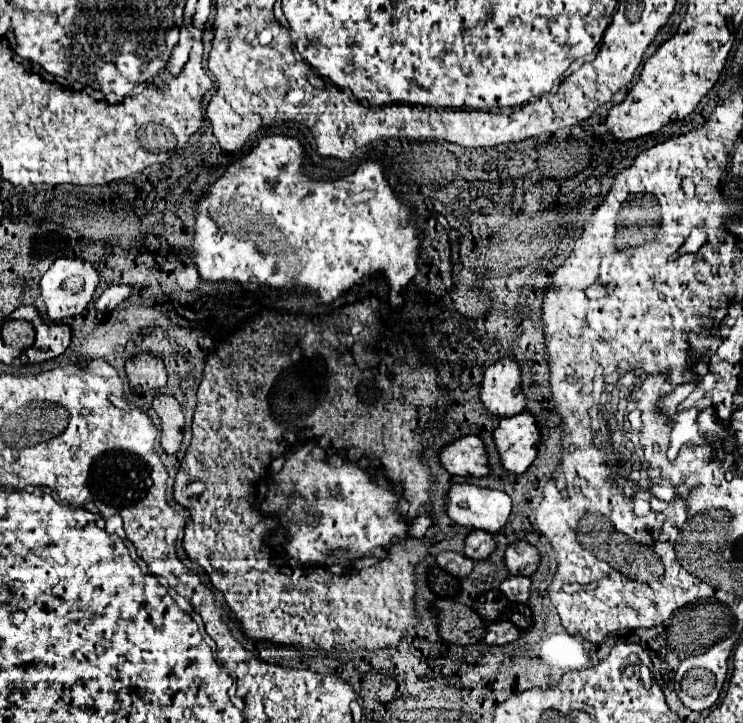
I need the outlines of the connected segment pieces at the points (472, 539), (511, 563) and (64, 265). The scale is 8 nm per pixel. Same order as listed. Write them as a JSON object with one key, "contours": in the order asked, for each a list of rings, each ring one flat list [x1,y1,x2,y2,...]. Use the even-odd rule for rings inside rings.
{"contours":[[[474,530,466,538,466,556,472,560,486,560,496,550,496,542,488,532]],[[520,540,508,546,504,562,512,574,532,576,540,564,540,552,536,546]],[[58,258,40,280,42,298,46,302,50,320,60,322,62,318,80,314,92,300,98,282,100,272,90,262,80,258],[72,276,78,276,84,282,78,292,64,290,64,282]]]}

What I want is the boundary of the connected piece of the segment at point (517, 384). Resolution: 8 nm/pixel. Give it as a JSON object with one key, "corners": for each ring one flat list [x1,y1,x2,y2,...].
{"corners":[[500,358,496,364,492,364,484,374,480,398,492,414,498,416,520,414,526,408,520,364,514,358]]}

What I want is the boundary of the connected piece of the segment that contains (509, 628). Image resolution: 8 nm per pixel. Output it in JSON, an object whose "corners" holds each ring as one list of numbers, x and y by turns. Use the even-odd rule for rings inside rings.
{"corners":[[500,620,496,624,488,624,488,636,484,636,484,642,490,646,506,646,518,638,520,630,512,622]]}

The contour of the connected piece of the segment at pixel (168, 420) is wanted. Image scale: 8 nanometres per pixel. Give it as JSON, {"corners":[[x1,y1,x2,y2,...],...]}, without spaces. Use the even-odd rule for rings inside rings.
{"corners":[[158,394,152,402,154,412,160,416,160,428,162,428,162,448,168,454,174,454,182,442,182,428,184,428,184,414,174,396]]}

